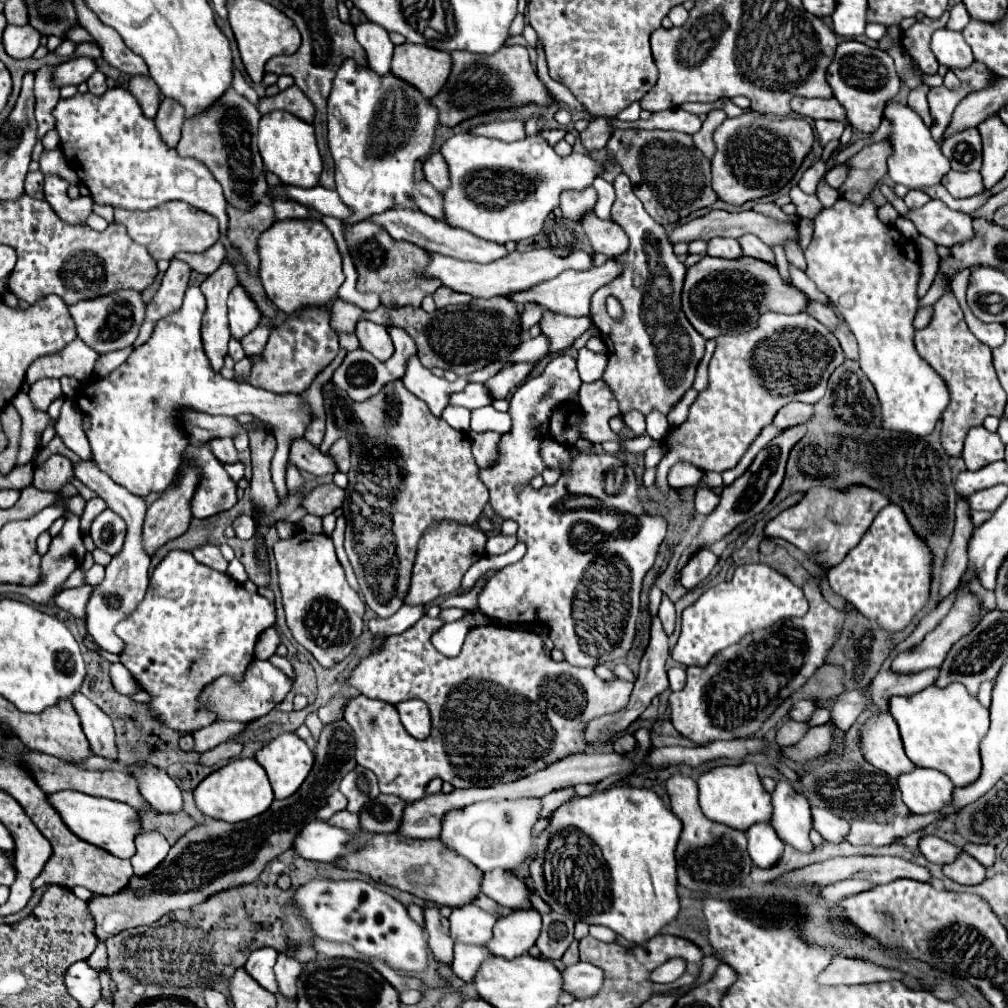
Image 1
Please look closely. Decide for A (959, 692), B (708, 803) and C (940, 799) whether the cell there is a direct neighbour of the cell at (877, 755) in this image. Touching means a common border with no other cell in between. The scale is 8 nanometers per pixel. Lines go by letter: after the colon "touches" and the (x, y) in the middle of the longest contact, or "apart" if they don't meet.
A: touches (901, 739)
B: apart
C: touches (906, 772)

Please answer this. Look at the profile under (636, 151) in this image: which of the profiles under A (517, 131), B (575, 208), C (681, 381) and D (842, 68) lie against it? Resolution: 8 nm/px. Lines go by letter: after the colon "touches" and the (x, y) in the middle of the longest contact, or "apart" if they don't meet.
A: apart
B: apart
C: touches (641, 201)
D: apart

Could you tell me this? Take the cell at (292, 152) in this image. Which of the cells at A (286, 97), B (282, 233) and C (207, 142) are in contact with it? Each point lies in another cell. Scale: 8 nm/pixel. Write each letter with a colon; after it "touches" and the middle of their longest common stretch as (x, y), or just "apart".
A: touches (290, 113)
B: apart
C: touches (258, 146)

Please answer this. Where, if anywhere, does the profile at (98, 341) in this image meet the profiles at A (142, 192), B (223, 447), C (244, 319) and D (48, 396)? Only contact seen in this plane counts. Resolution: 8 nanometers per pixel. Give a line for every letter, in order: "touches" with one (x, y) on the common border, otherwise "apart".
A: apart
B: apart
C: apart
D: apart

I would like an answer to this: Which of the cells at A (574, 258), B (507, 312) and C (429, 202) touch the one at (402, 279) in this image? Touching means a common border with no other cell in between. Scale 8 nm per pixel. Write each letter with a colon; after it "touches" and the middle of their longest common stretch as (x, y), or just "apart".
A: touches (427, 275)
B: touches (400, 306)
C: apart

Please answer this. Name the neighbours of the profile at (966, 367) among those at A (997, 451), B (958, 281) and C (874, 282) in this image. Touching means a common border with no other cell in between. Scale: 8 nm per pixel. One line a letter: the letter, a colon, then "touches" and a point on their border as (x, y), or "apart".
A: touches (965, 436)
B: touches (958, 302)
C: touches (934, 371)

